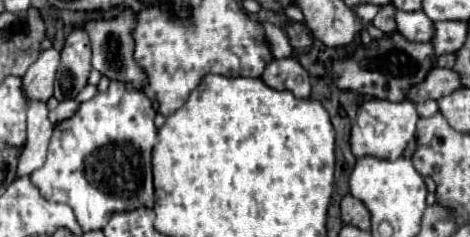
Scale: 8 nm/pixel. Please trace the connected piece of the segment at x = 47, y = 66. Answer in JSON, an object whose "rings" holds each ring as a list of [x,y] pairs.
{"rings":[[[46,49],[40,53],[36,63],[26,71],[26,75],[22,77],[22,85],[28,103],[32,101],[46,103],[52,97],[58,63],[60,63],[60,53],[56,49]]]}

